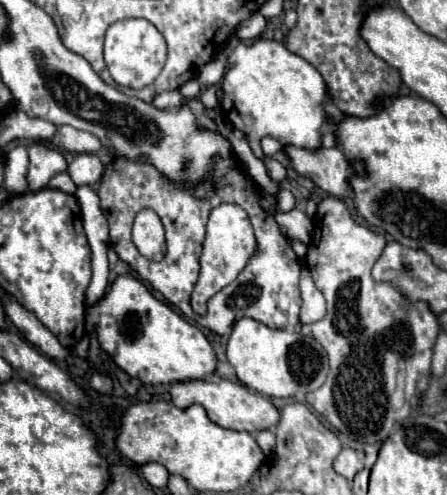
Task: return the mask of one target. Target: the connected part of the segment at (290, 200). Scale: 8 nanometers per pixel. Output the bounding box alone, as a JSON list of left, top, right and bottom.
[277,187,295,212]

